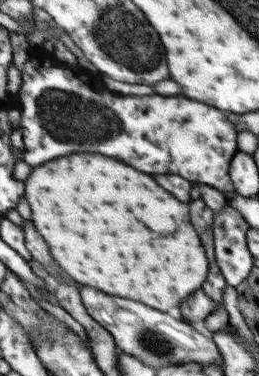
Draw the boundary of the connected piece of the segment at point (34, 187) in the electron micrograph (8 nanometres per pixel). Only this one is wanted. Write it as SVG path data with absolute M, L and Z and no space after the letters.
M78 153L38 167L27 183L27 195L34 207L34 223L48 239L54 257L84 285L168 311L200 289L207 278L210 265L205 247L190 223L189 203L178 201L152 175L132 165L106 155Z

